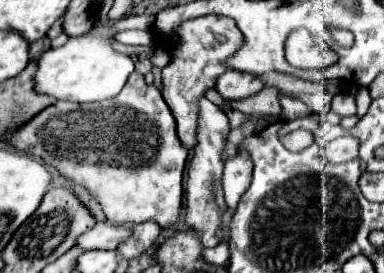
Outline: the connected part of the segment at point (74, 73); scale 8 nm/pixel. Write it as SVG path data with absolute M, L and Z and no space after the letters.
M111 25L111 27L105 27L105 33L89 31L87 35L81 35L81 37L69 37L69 41L65 45L61 45L61 47L45 51L37 59L37 73L33 77L35 93L51 95L55 99L73 101L73 103L95 103L95 101L103 101L103 99L109 99L109 97L117 95L117 91L121 91L121 87L125 85L127 77L133 73L135 65L133 65L129 55L121 55L121 53L115 53L111 49L109 39L115 37L115 33L117 33L117 27Z

